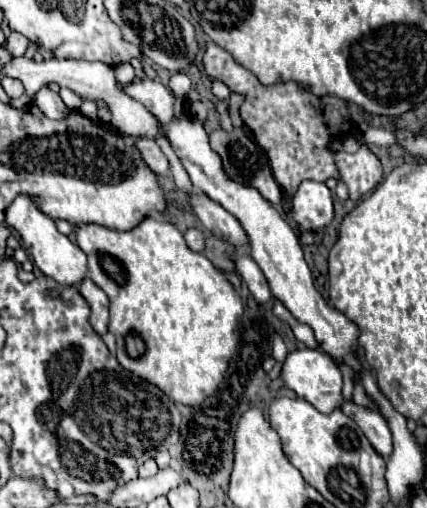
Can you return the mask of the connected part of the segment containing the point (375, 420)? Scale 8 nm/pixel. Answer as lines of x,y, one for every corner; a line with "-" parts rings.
343,401
341,411
345,415
349,415
359,427
361,431
367,435
367,439
371,441
371,445
375,447
375,451
383,457
389,457
393,451
393,443
391,443
391,431
387,427
387,421
373,409
369,407
361,407
355,405
353,401

